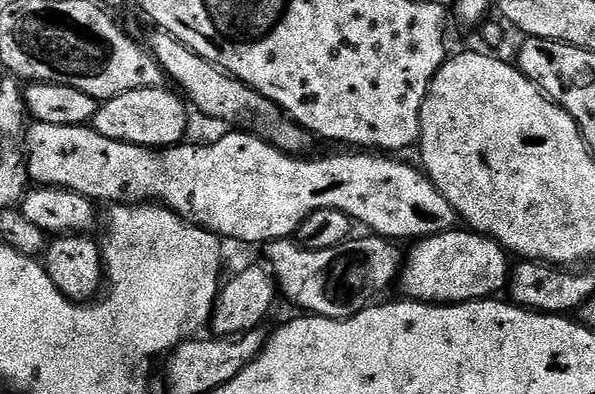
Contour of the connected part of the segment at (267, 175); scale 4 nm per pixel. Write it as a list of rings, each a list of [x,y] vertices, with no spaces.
[[[32,122],[25,136],[27,172],[36,184],[45,187],[64,187],[76,191],[92,201],[106,205],[138,205],[158,201],[198,227],[211,231],[224,240],[236,239],[239,243],[266,245],[275,239],[289,239],[317,209],[333,209],[350,215],[356,224],[364,223],[368,232],[382,235],[392,241],[418,241],[431,235],[440,235],[456,226],[457,216],[453,205],[418,166],[398,163],[398,158],[384,157],[379,153],[347,153],[327,155],[324,159],[307,159],[286,155],[272,143],[243,129],[231,129],[216,143],[194,147],[191,141],[174,147],[152,149],[132,143],[113,141],[101,137],[94,126],[45,125]]]

